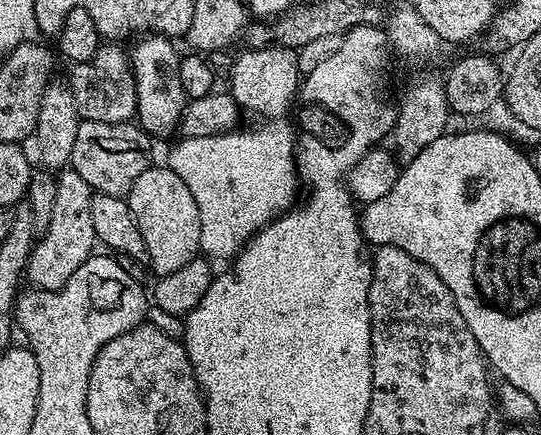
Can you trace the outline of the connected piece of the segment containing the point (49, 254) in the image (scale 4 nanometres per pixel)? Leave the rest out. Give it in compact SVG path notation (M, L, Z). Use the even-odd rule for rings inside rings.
M71 167L59 170L50 227L39 234L36 244L32 246L26 270L27 280L32 280L31 284L37 290L60 289L70 279L70 275L74 275L74 271L78 271L78 267L82 267L82 263L93 256L95 249L92 248L97 248L98 245L90 212L93 196L92 188L86 183L86 179L82 179L82 175L78 175L78 171Z

